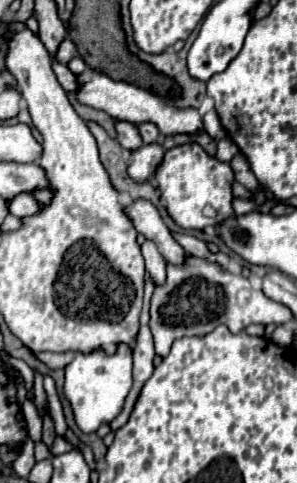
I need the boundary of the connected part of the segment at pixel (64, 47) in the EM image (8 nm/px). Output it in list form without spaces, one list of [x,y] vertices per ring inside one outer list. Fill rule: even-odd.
[[[64,38],[64,40],[62,40],[62,44],[58,46],[58,52],[56,52],[54,60],[58,60],[60,64],[66,64],[66,62],[68,62],[68,60],[74,56],[74,52],[76,52],[74,42],[72,42],[70,38]]]

